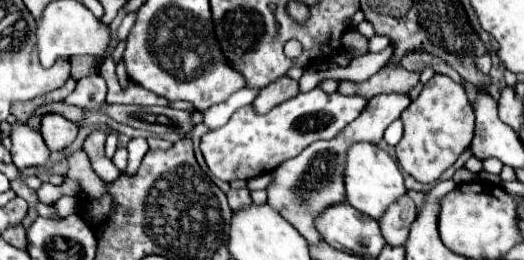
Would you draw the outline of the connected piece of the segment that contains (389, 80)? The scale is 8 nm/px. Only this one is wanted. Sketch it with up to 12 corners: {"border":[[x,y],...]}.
{"border":[[383,67],[367,81],[341,81],[341,95],[409,93],[419,73]]}

